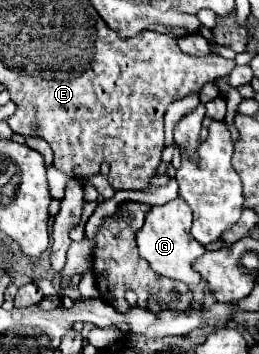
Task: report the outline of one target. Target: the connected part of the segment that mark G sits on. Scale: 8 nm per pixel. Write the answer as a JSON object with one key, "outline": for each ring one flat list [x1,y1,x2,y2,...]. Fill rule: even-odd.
{"outline":[[176,197,174,201,170,201,166,205,150,207,144,225,136,233,136,243,140,249,140,257,144,257,158,275,178,279,186,285,196,285,196,283,200,283,200,277,192,269,192,263,200,255,204,255,206,249,202,245,198,245,198,241,194,241,194,237,190,237,190,225,192,225,190,207,186,205,186,201]]}

